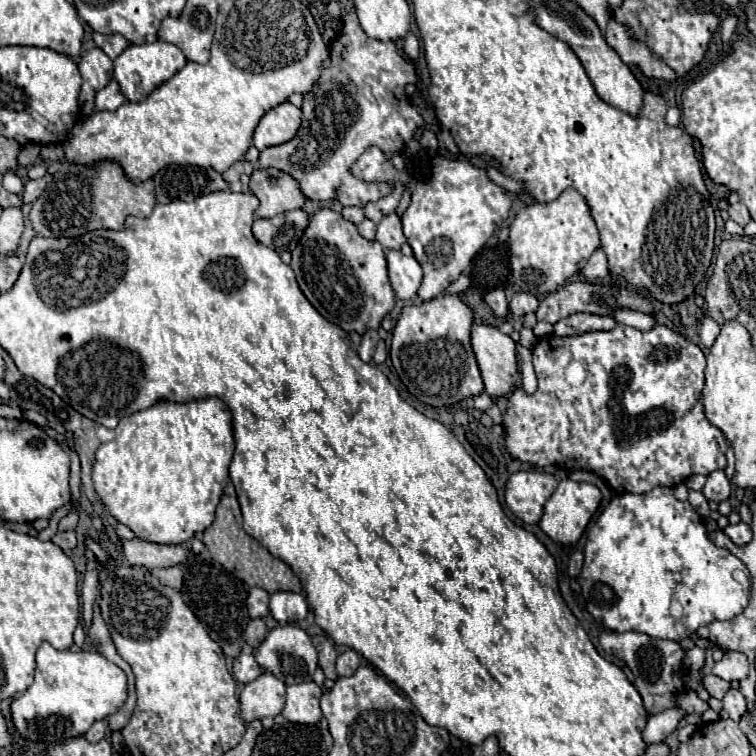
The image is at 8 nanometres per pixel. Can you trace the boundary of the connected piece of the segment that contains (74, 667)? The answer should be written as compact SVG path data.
M51 644L37 650L35 682L11 704L11 716L21 738L33 742L65 742L81 736L97 720L115 714L127 700L125 672L97 650L59 652Z

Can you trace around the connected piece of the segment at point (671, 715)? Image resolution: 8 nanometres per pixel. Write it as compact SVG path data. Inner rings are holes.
M671 708L671 710L665 710L661 714L649 716L647 726L643 730L645 744L663 742L679 726L679 722L681 722L683 716L685 716L685 710L683 708Z

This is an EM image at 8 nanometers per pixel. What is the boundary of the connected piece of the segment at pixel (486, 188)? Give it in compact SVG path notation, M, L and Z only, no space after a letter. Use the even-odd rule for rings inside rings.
M369 146L351 166L351 174L359 180L391 184L393 174L393 182L403 182L411 192L411 204L403 212L401 224L409 246L425 272L419 288L421 300L439 296L453 280L461 276L461 272L470 268L473 256L493 236L501 222L507 220L513 204L507 190L495 184L487 176L487 170L473 166L467 158L433 156L429 168L429 178L419 178L411 170L401 172L377 146Z

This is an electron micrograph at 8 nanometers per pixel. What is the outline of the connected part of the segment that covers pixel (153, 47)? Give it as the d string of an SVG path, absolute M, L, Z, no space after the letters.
M151 42L151 44L131 44L115 58L115 80L121 86L121 92L129 102L143 102L157 86L167 82L175 72L179 72L187 64L183 52L167 42Z

